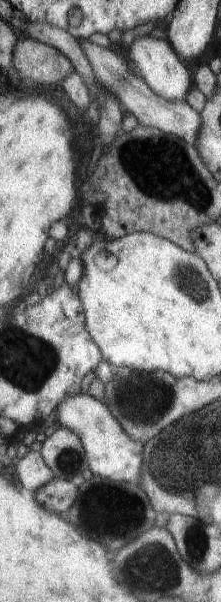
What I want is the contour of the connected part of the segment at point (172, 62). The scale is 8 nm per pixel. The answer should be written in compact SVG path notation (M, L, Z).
M151 34L136 38L132 44L132 57L147 82L172 101L186 101L188 94L196 88L195 78L190 67L176 51L170 38L160 39Z

